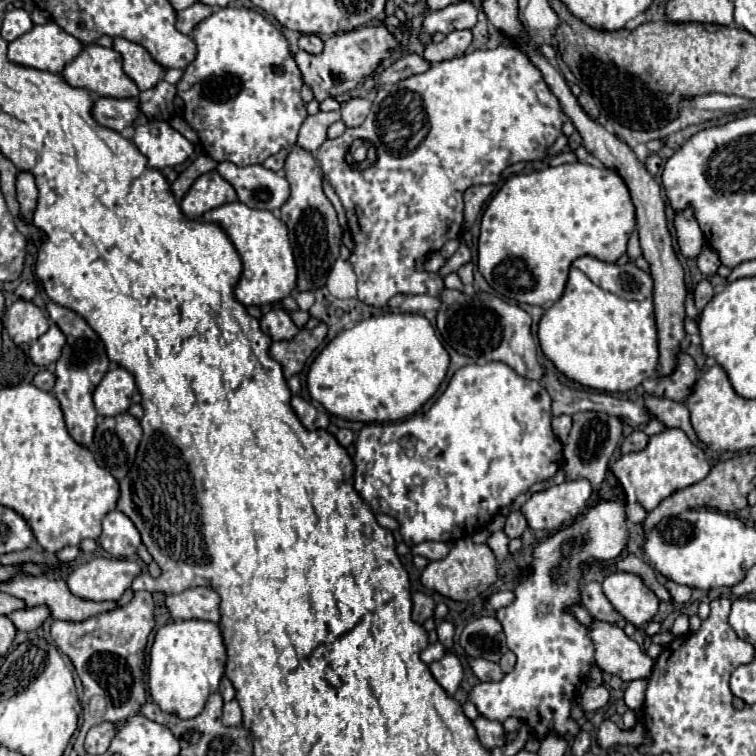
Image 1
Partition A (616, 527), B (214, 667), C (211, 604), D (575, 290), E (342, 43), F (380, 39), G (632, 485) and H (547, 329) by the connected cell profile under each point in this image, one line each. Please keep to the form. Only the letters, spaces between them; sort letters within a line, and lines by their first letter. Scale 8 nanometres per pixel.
A
B
C
D H
E F
G

